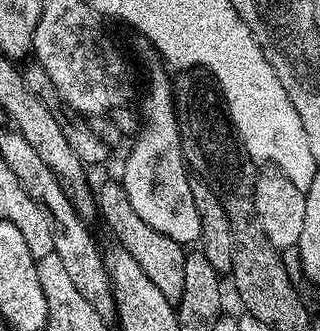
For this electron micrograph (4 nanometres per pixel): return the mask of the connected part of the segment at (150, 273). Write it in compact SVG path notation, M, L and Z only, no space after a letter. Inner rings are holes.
M119 181L98 185L95 211L96 214L101 214L101 219L109 226L110 233L117 238L114 240L123 250L131 253L135 261L139 261L139 269L147 273L148 279L155 284L155 289L159 289L159 293L163 293L169 303L176 305L183 297L183 261L187 254L186 248L171 237L159 233L159 229L151 229L151 225L147 225L147 221L143 221L143 217L135 213L131 201L127 201L125 186Z

